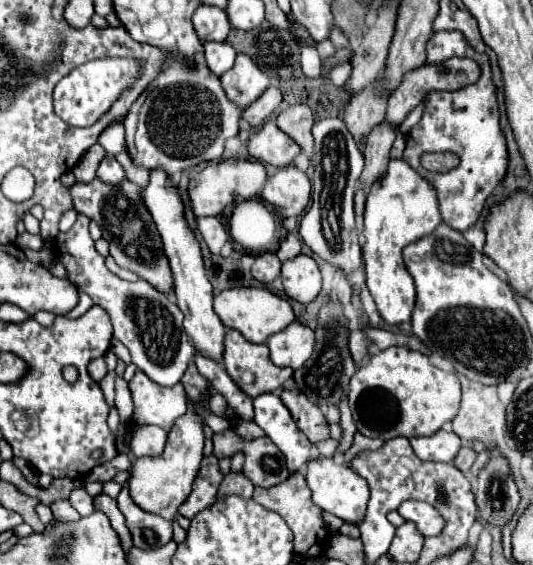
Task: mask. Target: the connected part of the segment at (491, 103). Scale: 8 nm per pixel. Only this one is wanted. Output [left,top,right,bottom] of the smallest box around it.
[402,30,508,232]

